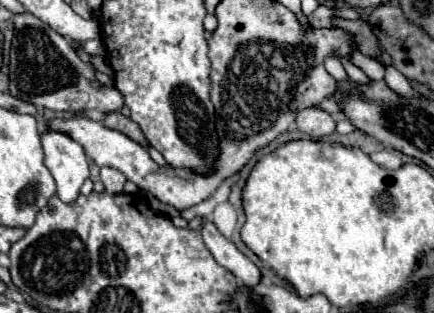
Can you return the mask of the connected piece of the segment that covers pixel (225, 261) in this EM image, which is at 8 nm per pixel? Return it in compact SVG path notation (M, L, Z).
M203 219L201 233L203 233L203 241L205 241L207 249L211 251L213 259L219 265L229 269L245 285L257 285L259 283L261 271L257 269L257 265L251 259L247 259L229 239L225 239L209 219Z

